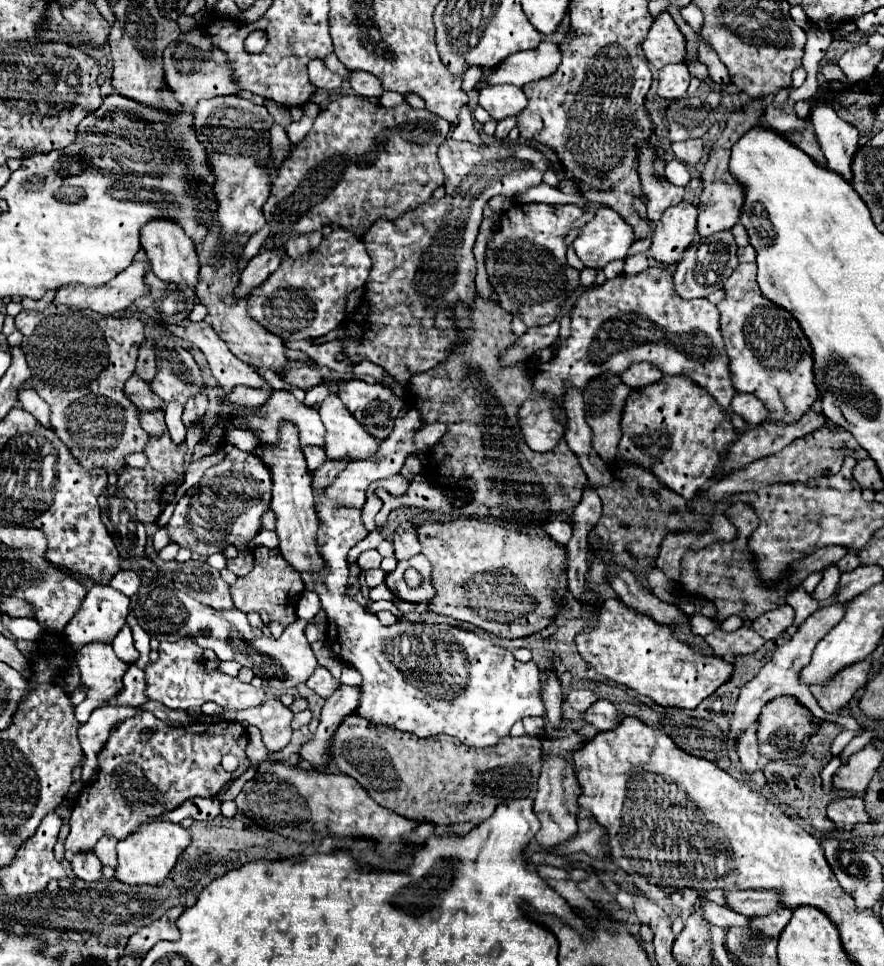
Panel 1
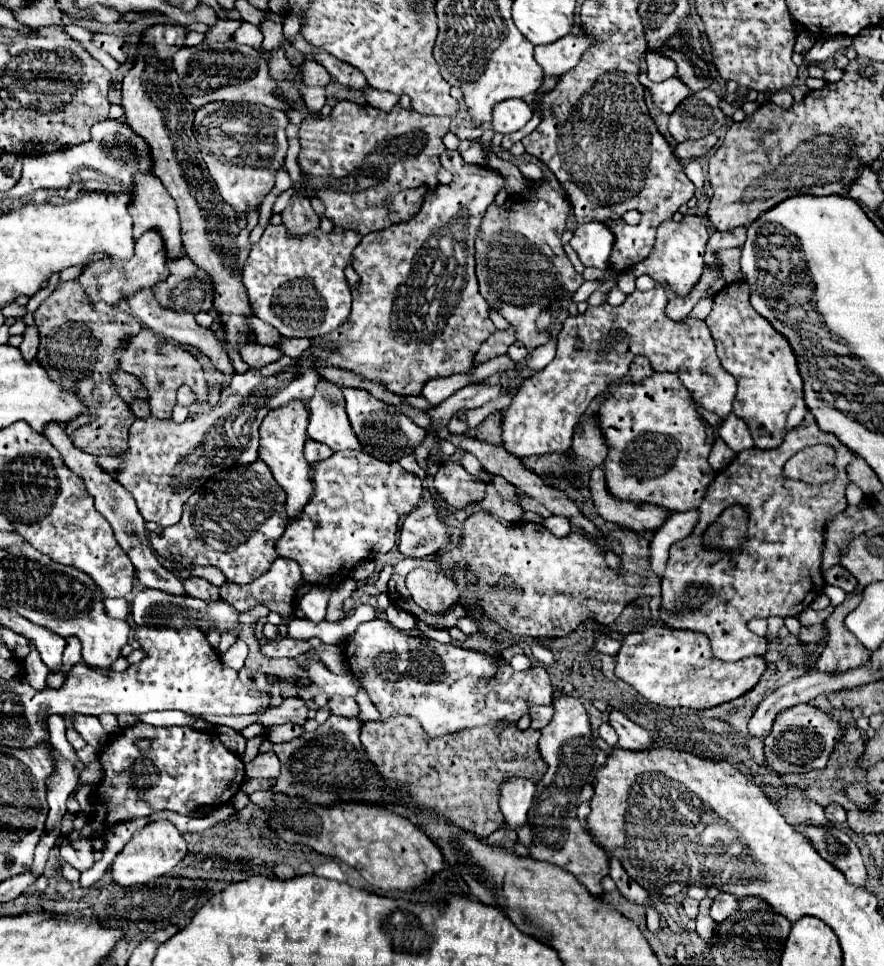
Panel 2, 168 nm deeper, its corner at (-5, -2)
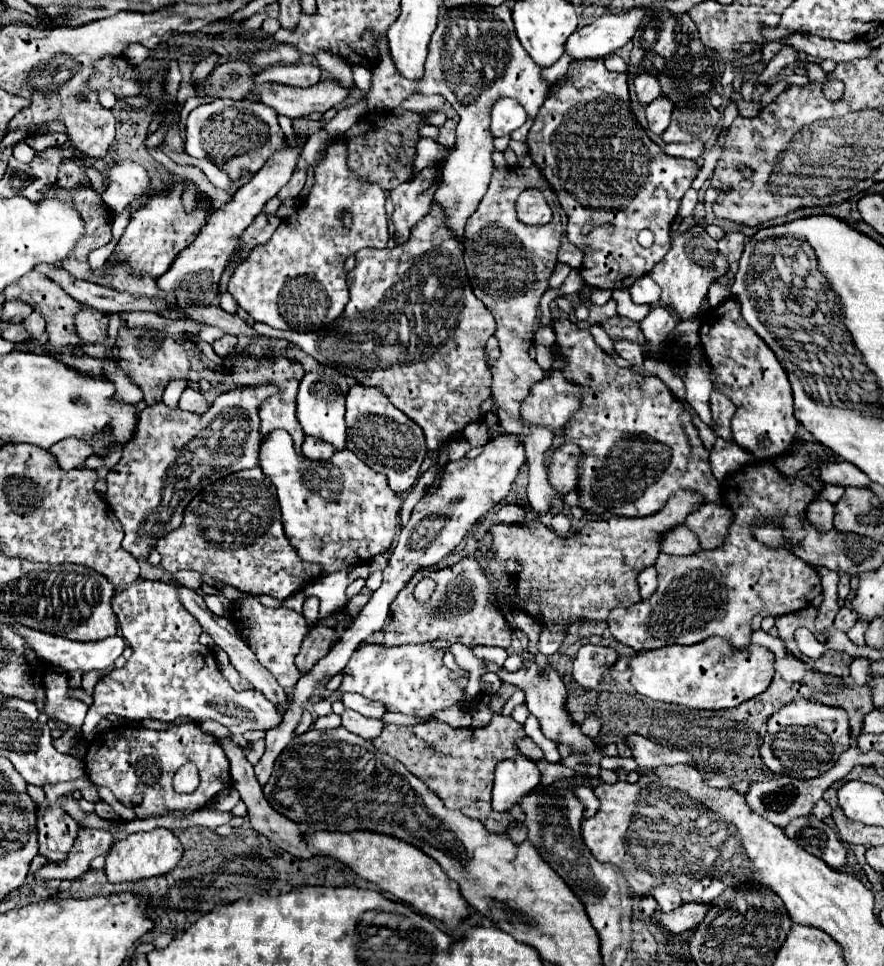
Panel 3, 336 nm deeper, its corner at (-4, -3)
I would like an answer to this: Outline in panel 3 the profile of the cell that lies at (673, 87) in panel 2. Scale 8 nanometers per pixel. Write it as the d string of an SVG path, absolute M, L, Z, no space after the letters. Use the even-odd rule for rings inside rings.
M659 95L655 101L651 101L647 105L647 121L649 121L649 129L657 135L661 135L667 127L669 127L669 119L673 113L673 101L665 95Z

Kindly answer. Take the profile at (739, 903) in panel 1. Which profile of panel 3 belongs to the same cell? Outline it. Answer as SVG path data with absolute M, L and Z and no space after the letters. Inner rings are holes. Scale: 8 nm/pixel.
M685 903L671 913L653 913L653 921L663 923L673 933L685 933L697 929L709 913L707 903Z

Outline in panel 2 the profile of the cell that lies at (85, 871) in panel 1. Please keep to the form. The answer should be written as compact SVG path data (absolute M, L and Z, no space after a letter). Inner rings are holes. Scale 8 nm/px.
M88 838L84 840L64 840L60 842L60 856L78 872L88 870L94 864L94 852L92 852L92 844Z

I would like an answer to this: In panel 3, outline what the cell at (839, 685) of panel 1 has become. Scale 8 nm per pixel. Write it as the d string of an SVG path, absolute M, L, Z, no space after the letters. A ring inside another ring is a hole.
M841 607L835 621L833 621L835 629L839 629L839 631L849 631L855 623L857 623L857 613L849 607Z

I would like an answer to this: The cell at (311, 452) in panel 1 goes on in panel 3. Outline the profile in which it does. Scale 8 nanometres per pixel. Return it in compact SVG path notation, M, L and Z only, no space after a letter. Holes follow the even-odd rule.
M305 437L303 443L303 455L311 461L329 461L333 457L335 449L327 445L325 441L315 441L315 437Z

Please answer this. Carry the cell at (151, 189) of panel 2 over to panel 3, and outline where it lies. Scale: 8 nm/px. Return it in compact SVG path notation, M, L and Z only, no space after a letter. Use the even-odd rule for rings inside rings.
M119 161L105 169L105 173L111 183L103 193L103 201L113 213L121 213L125 209L137 211L149 201L151 179L143 165L135 161Z

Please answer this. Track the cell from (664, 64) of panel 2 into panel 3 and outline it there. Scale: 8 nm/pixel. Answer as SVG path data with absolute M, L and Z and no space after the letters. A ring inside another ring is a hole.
M643 73L635 79L635 93L637 97L641 99L641 103L651 103L655 97L661 95L661 85L659 85L659 79L657 77L651 77L649 73Z

